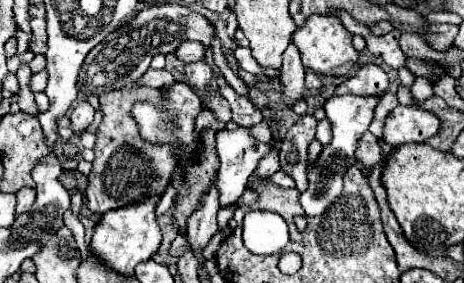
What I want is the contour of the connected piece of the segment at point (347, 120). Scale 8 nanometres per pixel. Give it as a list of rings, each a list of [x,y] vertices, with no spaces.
[[[333,96],[325,102],[325,114],[333,126],[333,138],[331,144],[323,146],[319,158],[309,166],[307,178],[309,186],[301,194],[301,206],[307,216],[321,216],[333,200],[343,192],[343,176],[349,166],[355,164],[355,150],[361,136],[369,130],[369,124],[373,120],[373,108],[377,106],[377,96]]]

